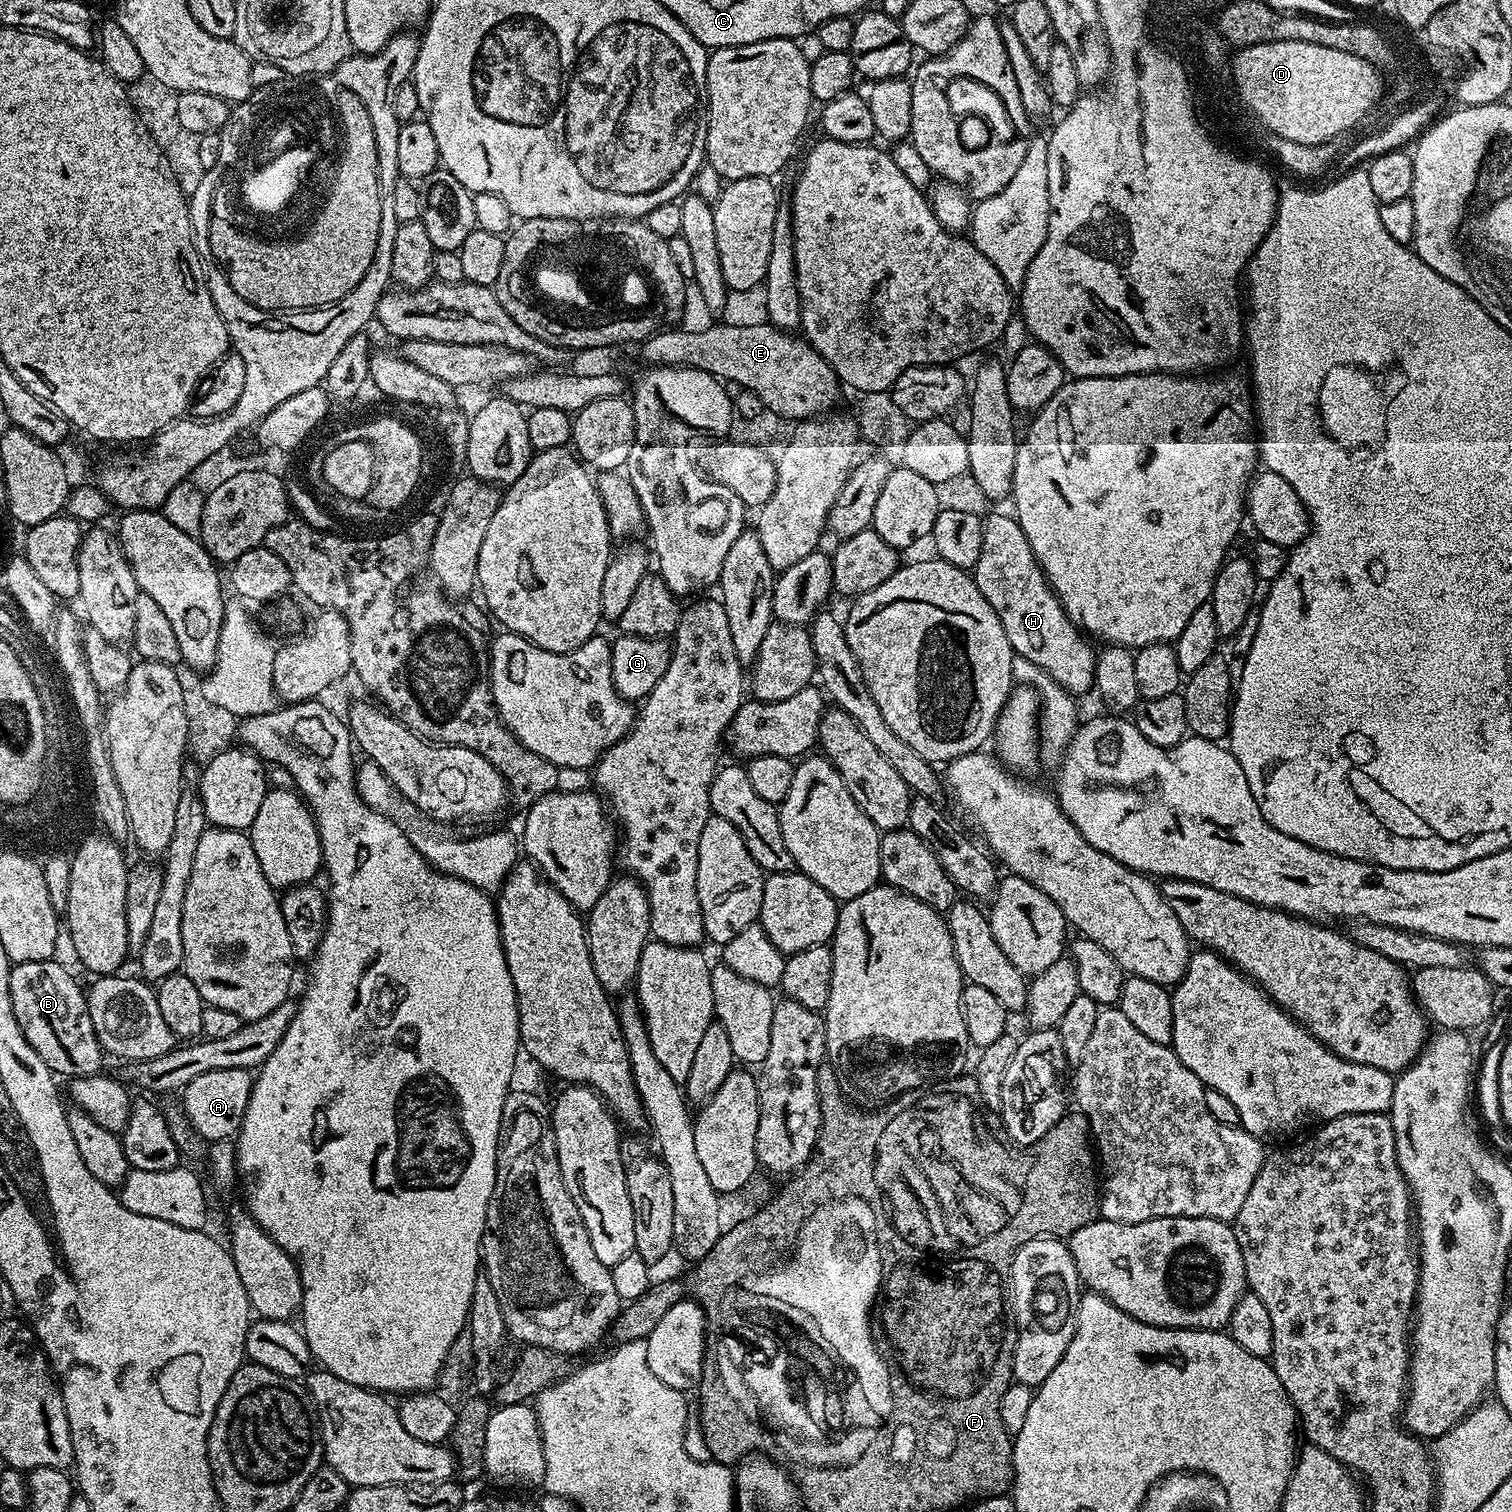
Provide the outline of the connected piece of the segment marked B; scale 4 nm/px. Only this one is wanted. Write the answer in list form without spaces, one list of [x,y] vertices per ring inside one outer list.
[[[59,959],[39,960],[38,962],[22,962],[12,964],[8,970],[8,989],[10,990],[10,1006],[14,1010],[14,1018],[30,1046],[46,1062],[48,1069],[57,1077],[75,1078],[77,1076],[94,1076],[101,1071],[106,1061],[106,1053],[96,1041],[94,1028],[90,1022],[88,1002],[82,991],[82,984],[75,980],[62,965]]]

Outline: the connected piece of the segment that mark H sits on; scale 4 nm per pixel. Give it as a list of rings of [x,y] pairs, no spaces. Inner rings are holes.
[[[996,512],[993,516],[985,515],[982,526],[982,554],[978,554],[978,562],[974,569],[974,579],[978,590],[982,590],[982,598],[994,606],[994,614],[998,614],[998,622],[1002,622],[1002,630],[1006,630],[1006,638],[1010,638],[1013,653],[1034,662],[1054,680],[1061,684],[1072,696],[1081,698],[1093,691],[1096,675],[1096,652],[1087,644],[1085,633],[1076,627],[1068,617],[1062,602],[1056,596],[1052,585],[1044,576],[1044,571],[1036,560],[1034,550],[1018,523],[1015,515]]]

